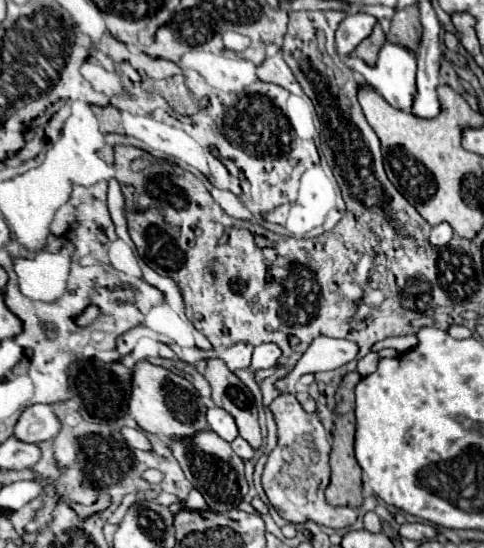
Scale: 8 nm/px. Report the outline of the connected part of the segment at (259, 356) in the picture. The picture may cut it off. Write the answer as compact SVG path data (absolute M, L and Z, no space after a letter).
M275 343L257 345L255 351L253 351L251 367L253 367L253 369L269 369L269 367L277 367L279 357L281 357L281 349L279 349Z

